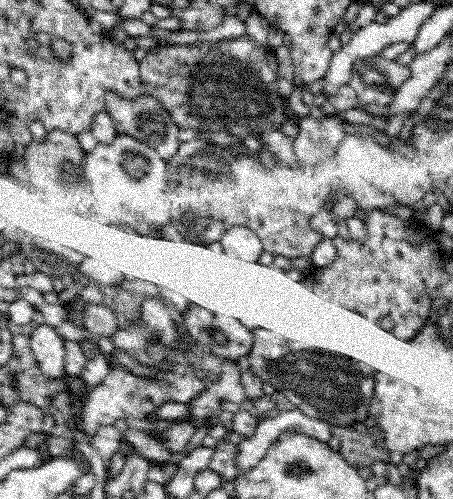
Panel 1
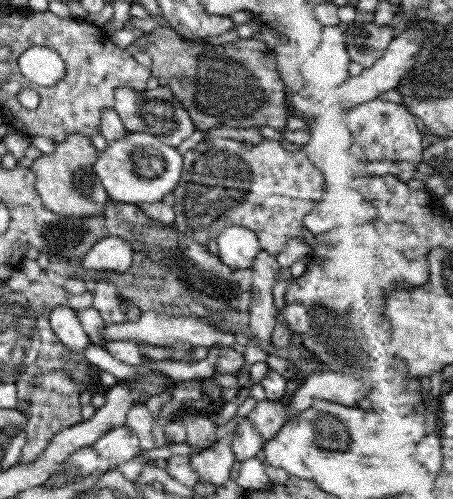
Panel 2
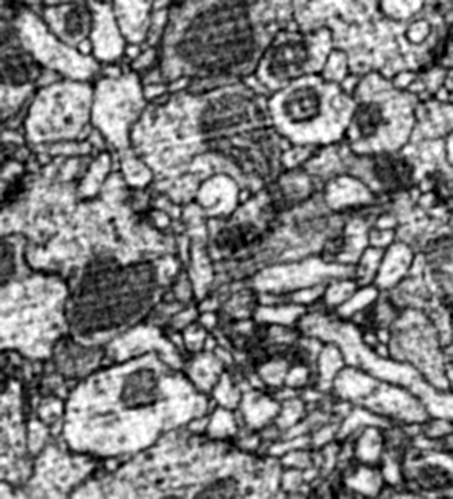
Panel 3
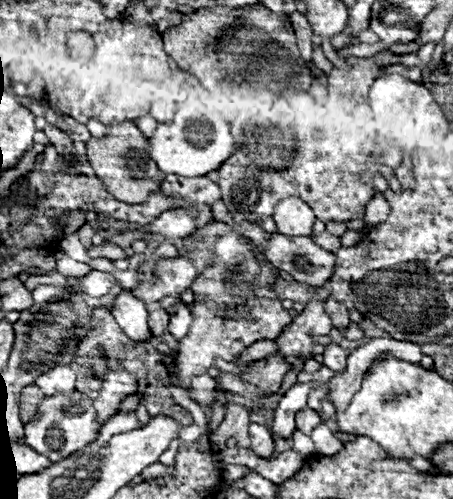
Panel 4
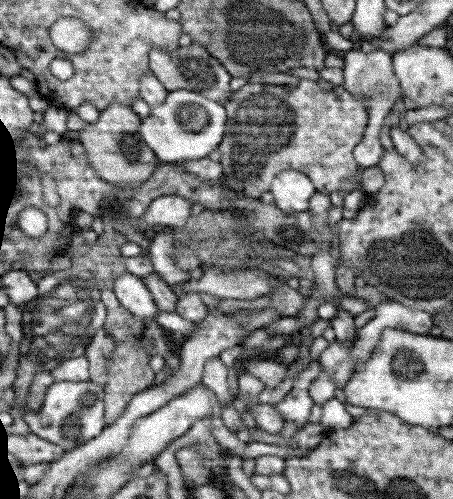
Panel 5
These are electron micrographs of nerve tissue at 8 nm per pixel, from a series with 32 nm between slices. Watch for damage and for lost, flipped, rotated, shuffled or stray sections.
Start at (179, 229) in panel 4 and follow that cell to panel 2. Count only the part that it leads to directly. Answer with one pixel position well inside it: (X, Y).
(112, 255)

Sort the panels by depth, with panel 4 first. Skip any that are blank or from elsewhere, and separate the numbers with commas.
4, 1, 5, 3, 2

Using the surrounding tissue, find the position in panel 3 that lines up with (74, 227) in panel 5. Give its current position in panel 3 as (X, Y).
(438, 189)

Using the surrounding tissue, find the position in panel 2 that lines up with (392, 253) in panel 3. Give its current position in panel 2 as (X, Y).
(70, 318)

